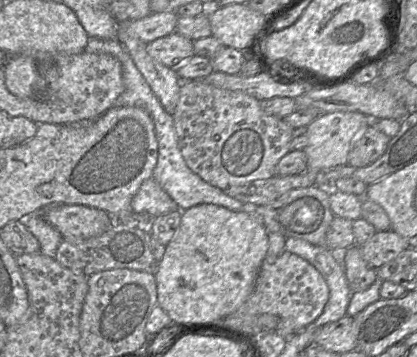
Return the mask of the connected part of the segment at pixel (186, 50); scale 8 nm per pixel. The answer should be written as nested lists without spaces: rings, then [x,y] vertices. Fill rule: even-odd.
[[[176,32],[148,43],[146,50],[153,59],[174,70],[194,55],[192,41]]]

